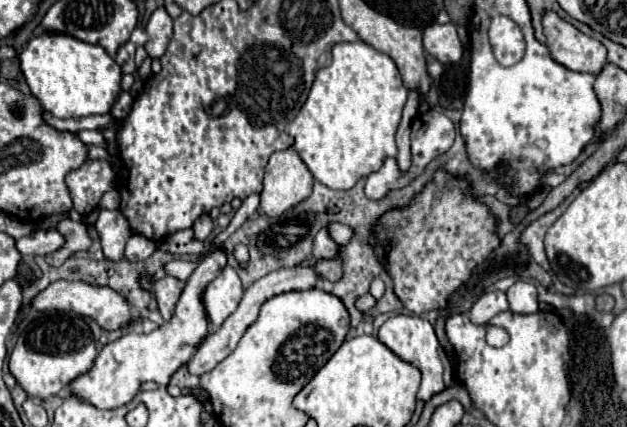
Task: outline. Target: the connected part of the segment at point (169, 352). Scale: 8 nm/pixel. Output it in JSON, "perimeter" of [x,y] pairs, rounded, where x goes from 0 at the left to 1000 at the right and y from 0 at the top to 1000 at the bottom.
{"perimeter":[[[359,578],[333,593],[308,635],[308,644],[298,653],[298,667],[289,686],[276,747],[241,780],[225,780],[225,785],[203,780],[196,789],[180,794],[180,803],[171,803],[155,831],[145,869],[113,892],[110,925],[120,920],[120,930],[132,930],[132,939],[152,948],[155,958],[190,958],[222,920],[225,897],[247,892],[250,902],[266,902],[270,888],[311,831],[311,808],[333,775],[333,752],[327,738],[321,686],[327,667],[356,635],[359,621],[362,621]]]}

